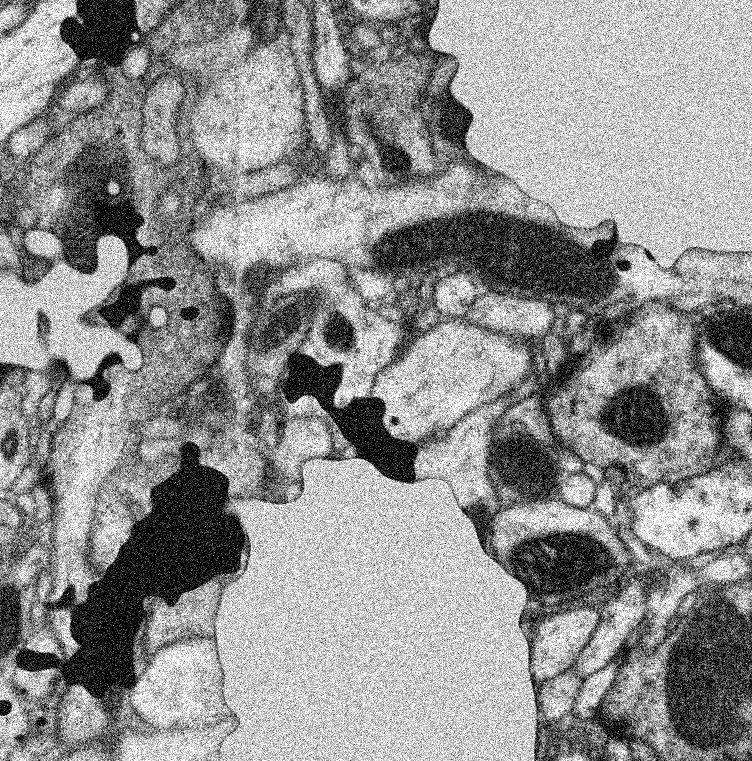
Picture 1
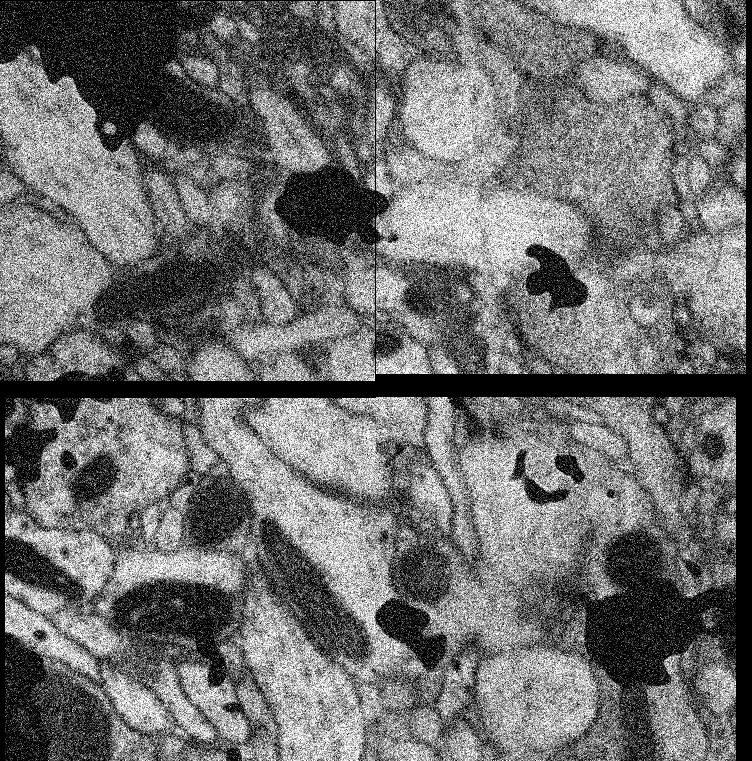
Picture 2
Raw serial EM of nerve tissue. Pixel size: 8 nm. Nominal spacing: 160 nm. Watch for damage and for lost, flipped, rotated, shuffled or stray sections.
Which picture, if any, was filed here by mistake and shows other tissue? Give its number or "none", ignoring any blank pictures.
none

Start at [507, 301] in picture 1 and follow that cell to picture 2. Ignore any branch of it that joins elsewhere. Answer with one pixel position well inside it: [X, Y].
[324, 324]

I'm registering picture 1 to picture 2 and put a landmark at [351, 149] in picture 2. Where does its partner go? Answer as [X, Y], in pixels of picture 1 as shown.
[366, 139]

